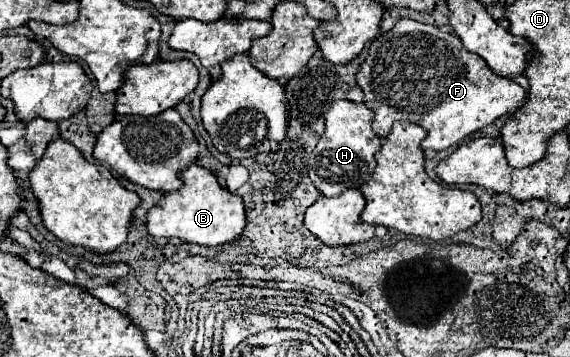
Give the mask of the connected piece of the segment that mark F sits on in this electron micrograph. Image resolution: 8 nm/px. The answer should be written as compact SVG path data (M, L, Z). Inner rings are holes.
M400 19L392 31L380 33L370 49L368 57L362 63L362 69L356 75L358 85L364 91L364 103L374 111L376 119L372 129L378 137L386 137L394 125L394 121L410 121L420 125L426 131L426 139L422 141L422 149L442 151L462 143L468 135L494 125L500 117L514 113L526 103L526 91L514 83L512 79L496 77L490 67L482 61L482 57L466 51L462 41L452 33L444 33L438 27L424 25L412 19Z

